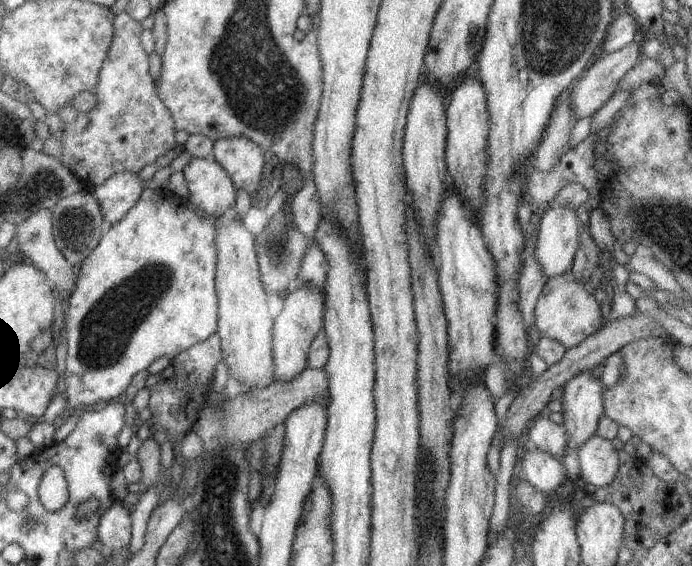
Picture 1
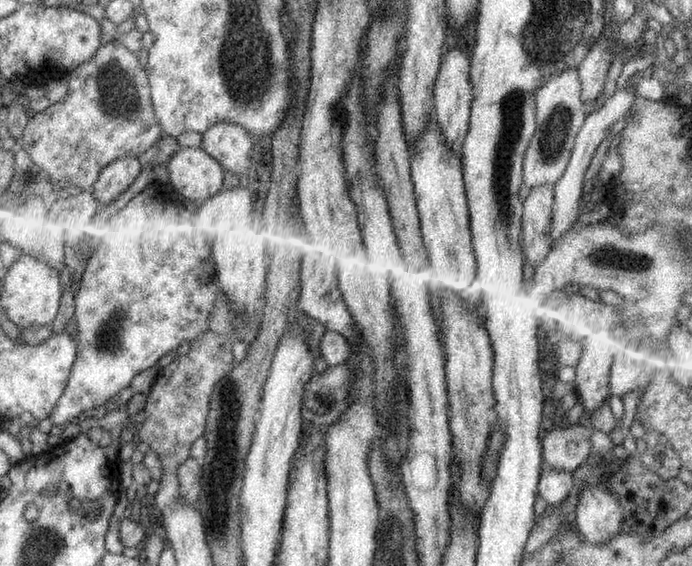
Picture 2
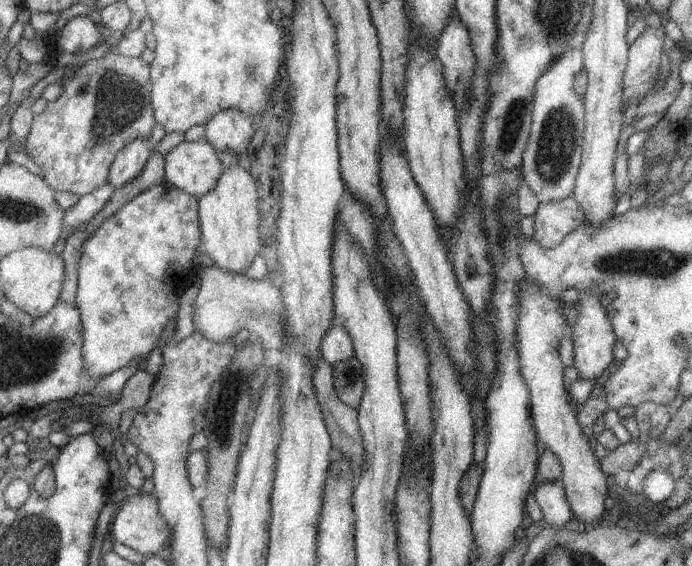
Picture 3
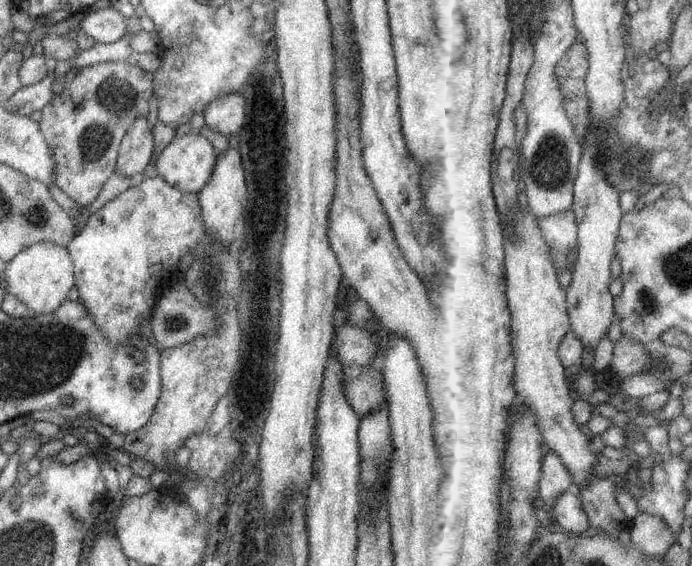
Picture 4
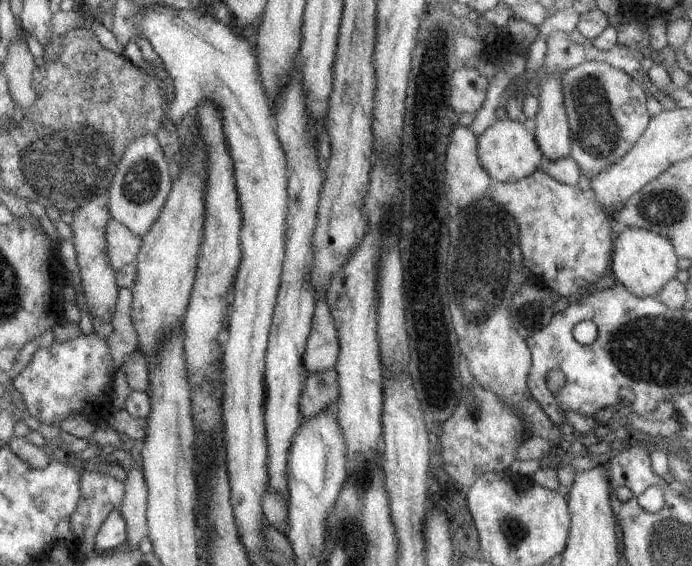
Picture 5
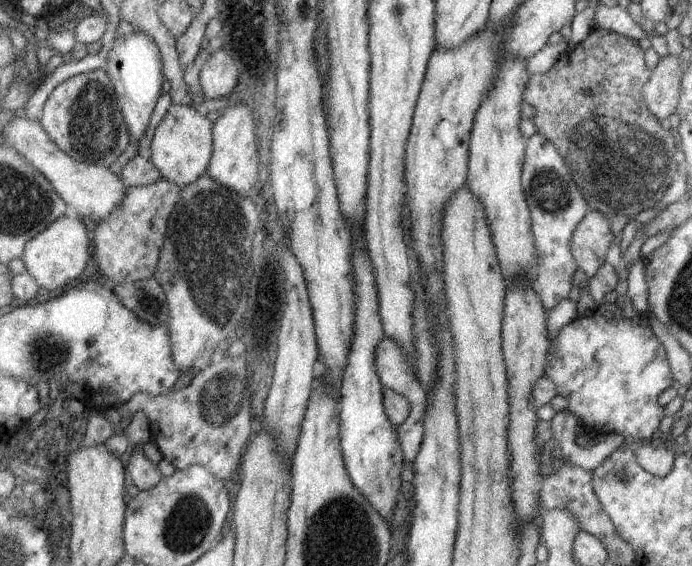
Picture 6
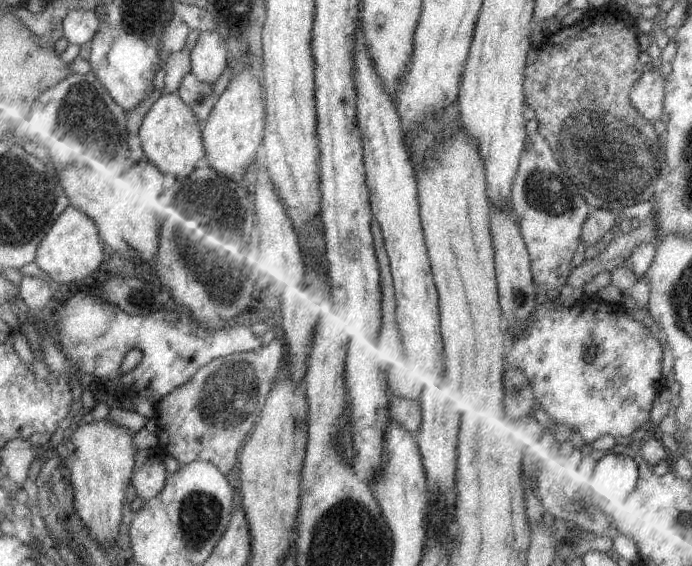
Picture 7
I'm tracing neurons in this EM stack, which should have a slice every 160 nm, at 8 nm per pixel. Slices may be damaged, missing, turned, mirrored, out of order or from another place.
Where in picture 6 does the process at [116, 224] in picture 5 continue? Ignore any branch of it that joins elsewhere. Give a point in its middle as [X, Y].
[589, 242]

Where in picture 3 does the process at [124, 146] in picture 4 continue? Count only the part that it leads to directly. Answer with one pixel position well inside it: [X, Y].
[129, 162]

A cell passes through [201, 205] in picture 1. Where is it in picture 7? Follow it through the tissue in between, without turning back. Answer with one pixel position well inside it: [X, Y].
[170, 136]

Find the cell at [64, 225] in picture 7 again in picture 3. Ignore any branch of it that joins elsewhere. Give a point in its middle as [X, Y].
[32, 278]

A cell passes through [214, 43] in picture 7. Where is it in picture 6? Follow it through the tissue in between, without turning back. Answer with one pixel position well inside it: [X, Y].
[218, 77]

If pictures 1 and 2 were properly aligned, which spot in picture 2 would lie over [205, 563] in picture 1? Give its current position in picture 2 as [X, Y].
[211, 564]

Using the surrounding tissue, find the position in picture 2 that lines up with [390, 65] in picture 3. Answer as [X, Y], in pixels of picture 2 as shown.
[384, 64]

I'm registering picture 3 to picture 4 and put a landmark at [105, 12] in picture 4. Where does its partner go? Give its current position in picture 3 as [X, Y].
[105, 7]

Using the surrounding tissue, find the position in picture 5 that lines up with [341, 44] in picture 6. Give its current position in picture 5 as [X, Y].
[350, 44]

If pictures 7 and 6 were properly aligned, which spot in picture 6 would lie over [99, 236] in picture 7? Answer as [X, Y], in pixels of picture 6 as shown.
[94, 233]

